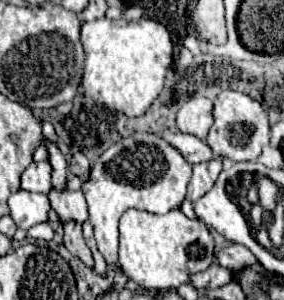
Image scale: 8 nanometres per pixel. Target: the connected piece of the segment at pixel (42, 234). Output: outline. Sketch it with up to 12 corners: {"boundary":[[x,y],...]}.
{"boundary":[[48,222],[36,224],[28,230],[28,236],[50,240],[52,228]]}

